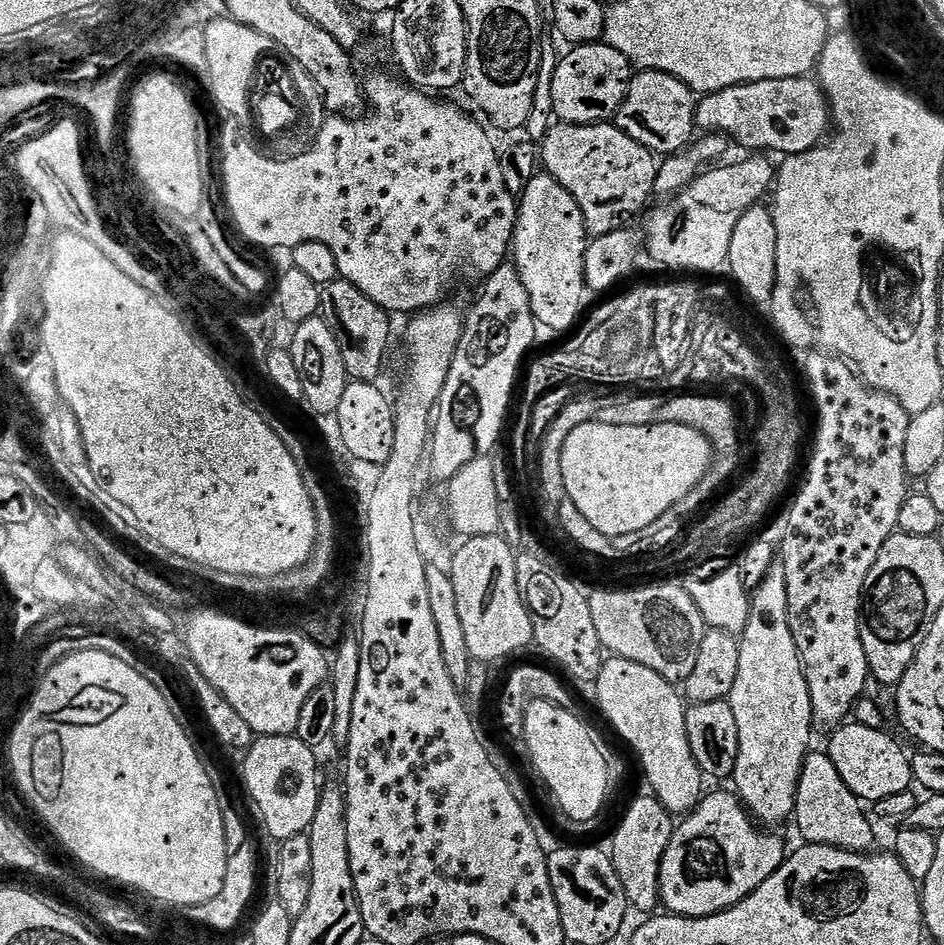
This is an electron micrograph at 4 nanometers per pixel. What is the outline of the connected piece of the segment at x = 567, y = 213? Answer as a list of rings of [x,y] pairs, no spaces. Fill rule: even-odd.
[[[536,175],[518,197],[510,260],[529,295],[537,325],[567,333],[581,319],[580,303],[586,297],[584,255],[589,239],[578,202],[553,176]]]

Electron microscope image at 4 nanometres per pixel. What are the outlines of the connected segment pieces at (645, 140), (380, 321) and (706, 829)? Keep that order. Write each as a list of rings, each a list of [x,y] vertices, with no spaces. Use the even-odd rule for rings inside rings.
[[[641,69],[628,84],[626,98],[614,117],[614,123],[653,154],[669,156],[686,148],[693,139],[697,103],[695,92],[680,79],[664,71]]]
[[[339,278],[323,285],[320,307],[323,319],[332,327],[332,333],[340,343],[342,362],[349,377],[367,384],[379,381],[380,371],[384,368],[384,355],[388,352],[388,339],[392,336],[392,324],[388,321],[391,320],[389,313],[374,302],[370,302],[370,298],[366,298],[366,294],[358,290],[358,286]]]
[[[712,792],[703,797],[700,803],[675,825],[670,846],[662,854],[660,863],[660,904],[673,916],[709,916],[725,912],[742,902],[770,874],[774,874],[786,859],[784,844],[775,836],[775,831],[758,826],[739,795],[728,792]]]

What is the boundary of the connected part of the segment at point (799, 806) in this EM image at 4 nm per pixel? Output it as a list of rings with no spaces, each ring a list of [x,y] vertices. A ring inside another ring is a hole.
[[[809,751],[798,778],[794,821],[804,844],[834,846],[847,852],[871,853],[876,844],[873,821],[864,813],[865,805],[842,782],[842,774],[834,767],[827,751]],[[872,823],[872,824],[871,824]]]

